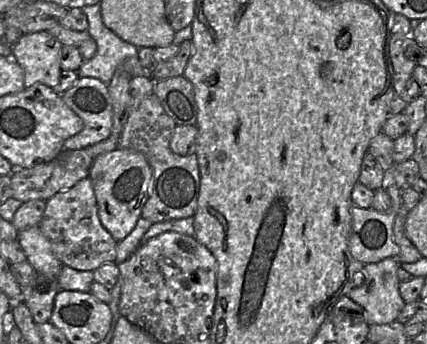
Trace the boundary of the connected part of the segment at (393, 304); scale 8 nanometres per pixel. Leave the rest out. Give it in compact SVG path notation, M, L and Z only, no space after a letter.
M386 258L378 263L364 264L364 281L348 293L362 306L369 324L387 324L398 319L406 304L399 293L397 258Z

